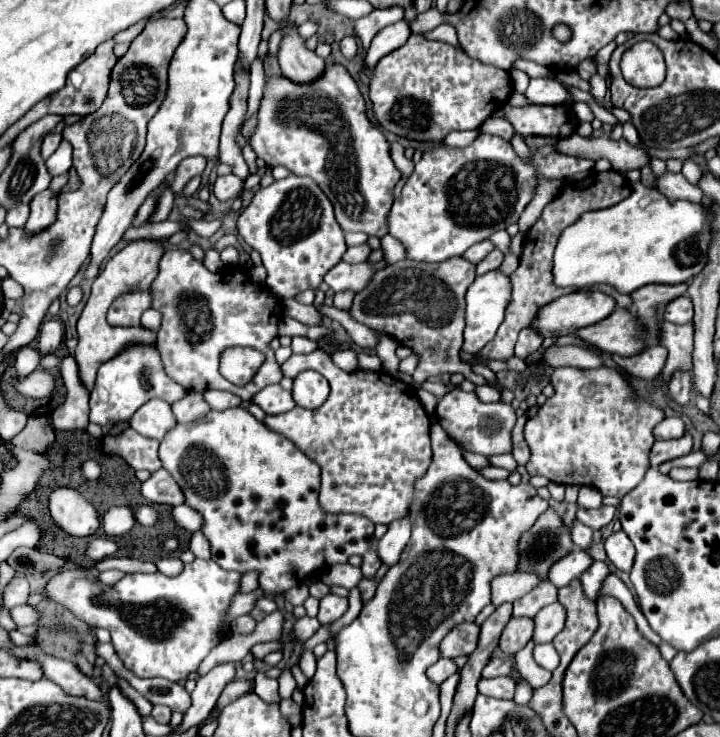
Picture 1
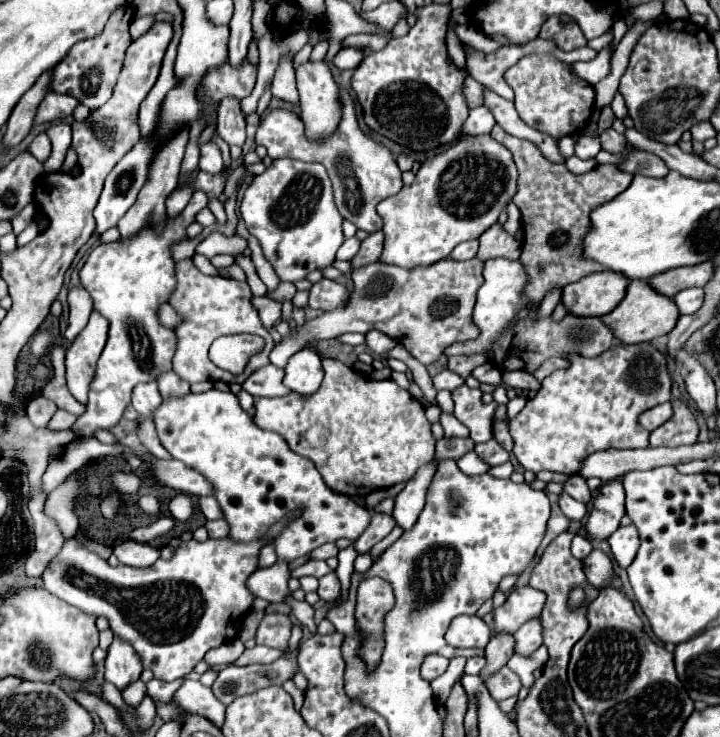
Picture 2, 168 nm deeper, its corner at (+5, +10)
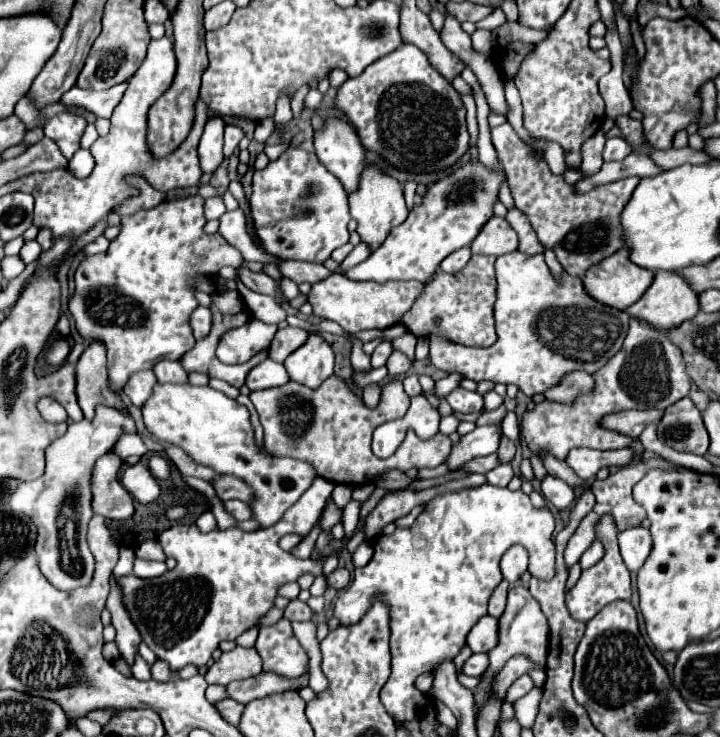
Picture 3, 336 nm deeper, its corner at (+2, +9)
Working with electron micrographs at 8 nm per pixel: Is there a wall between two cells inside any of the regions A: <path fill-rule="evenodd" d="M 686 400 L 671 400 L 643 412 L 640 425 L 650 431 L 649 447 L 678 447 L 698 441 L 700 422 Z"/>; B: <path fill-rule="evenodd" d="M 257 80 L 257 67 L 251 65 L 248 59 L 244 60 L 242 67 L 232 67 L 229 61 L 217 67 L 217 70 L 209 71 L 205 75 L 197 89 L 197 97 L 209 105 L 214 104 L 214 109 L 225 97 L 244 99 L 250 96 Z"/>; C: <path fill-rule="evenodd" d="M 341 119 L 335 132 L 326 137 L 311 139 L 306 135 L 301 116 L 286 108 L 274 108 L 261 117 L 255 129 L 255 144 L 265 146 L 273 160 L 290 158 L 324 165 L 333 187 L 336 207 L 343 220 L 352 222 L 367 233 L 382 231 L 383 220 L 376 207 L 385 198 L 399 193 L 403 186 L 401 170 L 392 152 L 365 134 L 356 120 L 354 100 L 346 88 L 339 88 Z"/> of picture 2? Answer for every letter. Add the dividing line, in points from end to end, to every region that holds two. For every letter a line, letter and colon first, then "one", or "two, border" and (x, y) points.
A: two, border (671, 401), (671, 417), (650, 432)
B: one
C: one

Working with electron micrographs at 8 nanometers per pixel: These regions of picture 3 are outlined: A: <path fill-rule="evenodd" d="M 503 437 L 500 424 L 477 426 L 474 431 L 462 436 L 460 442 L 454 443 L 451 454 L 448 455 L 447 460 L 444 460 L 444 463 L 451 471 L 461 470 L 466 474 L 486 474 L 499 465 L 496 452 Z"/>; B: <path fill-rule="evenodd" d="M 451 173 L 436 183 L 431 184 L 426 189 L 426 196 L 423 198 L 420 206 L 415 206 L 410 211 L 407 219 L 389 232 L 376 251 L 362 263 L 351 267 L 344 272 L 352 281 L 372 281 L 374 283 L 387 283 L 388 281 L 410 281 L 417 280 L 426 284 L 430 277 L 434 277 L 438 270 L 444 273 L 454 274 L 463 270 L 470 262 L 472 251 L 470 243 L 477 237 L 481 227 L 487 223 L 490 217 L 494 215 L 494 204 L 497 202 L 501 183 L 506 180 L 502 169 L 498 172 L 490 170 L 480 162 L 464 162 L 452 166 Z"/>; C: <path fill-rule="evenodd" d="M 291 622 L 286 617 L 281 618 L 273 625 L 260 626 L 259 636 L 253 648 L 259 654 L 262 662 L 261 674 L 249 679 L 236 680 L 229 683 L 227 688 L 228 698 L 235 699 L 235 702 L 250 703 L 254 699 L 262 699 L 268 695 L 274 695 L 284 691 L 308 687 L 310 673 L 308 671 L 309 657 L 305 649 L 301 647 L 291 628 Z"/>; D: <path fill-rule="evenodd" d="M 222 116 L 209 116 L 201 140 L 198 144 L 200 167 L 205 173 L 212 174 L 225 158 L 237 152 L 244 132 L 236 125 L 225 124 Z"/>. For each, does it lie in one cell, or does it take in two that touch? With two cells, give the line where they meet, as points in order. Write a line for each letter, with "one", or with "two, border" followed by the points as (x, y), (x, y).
A: two, border (495, 452), (473, 457), (460, 469)
B: two, border (469, 246), (453, 250), (439, 264), (439, 268)
C: two, border (262, 672), (277, 673), (287, 678), (297, 678), (308, 672)
D: two, border (226, 125), (223, 130), (222, 154), (224, 156)

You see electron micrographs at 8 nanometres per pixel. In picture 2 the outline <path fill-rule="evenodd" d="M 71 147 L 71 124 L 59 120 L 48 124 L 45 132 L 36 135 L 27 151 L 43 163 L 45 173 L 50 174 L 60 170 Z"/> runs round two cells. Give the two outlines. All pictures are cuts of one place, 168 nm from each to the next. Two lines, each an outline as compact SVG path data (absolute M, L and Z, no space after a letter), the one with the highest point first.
M64 120L55 121L48 124L45 133L51 140L51 154L43 162L43 168L45 173L50 174L60 170L69 148L72 147L71 124Z
M42 132L34 139L32 139L31 144L28 146L27 151L32 157L36 158L39 162L43 163L51 154L51 140L45 132Z

